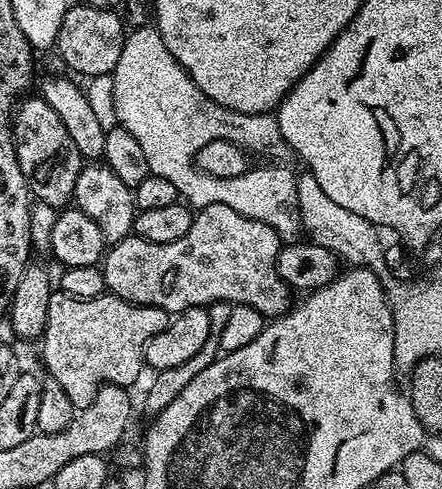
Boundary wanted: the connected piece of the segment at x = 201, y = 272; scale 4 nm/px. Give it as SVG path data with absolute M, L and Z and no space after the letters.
M206 205L193 214L190 230L178 241L155 243L135 233L111 244L102 260L104 286L120 299L157 307L169 313L179 313L191 307L211 308L212 302L223 305L250 305L265 317L285 315L293 306L294 295L278 277L276 262L282 246L280 235L270 225L257 219L242 217L230 205Z

